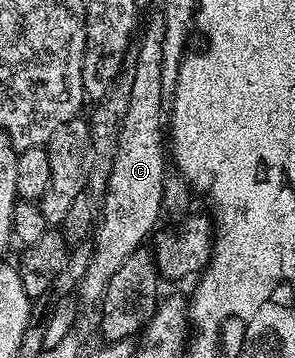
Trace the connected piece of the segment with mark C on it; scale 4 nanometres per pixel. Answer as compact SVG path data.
M154 16L150 22L150 27L146 30L146 35L142 38L138 50L136 46L135 79L132 83L131 103L128 104L127 115L124 116L122 126L119 128L119 146L116 148L115 163L112 164L111 179L108 180L107 196L103 200L102 215L96 226L96 233L93 235L92 253L90 262L87 264L87 271L79 280L76 289L76 301L81 313L86 314L92 320L99 317L99 307L102 304L102 297L108 282L115 275L116 271L128 259L132 252L143 245L153 235L159 225L158 217L163 217L162 197L168 171L168 154L162 151L162 77L160 68L162 67L162 41L164 40L164 24L161 17Z

